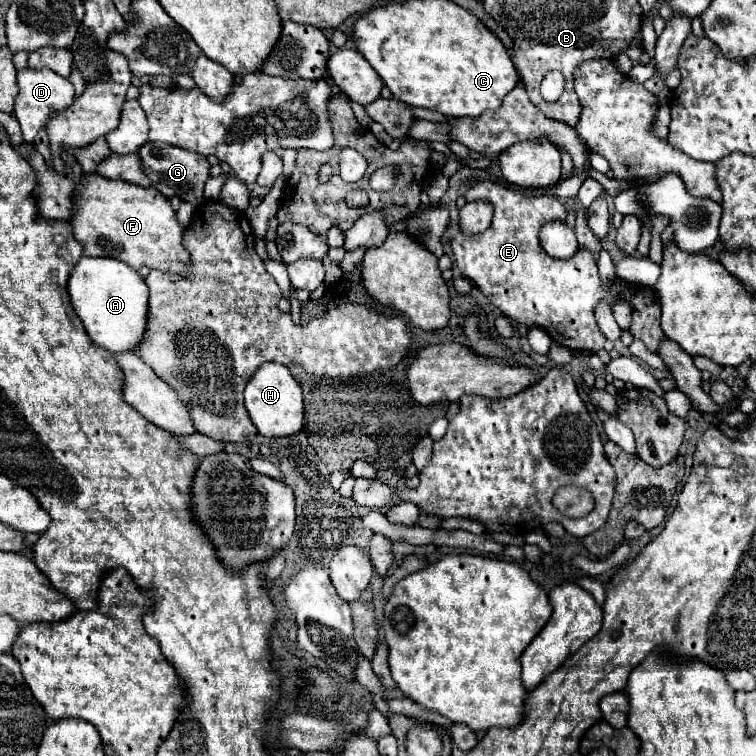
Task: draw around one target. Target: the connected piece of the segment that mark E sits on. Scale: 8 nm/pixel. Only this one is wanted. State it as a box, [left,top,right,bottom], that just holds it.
[454,181,664,353]

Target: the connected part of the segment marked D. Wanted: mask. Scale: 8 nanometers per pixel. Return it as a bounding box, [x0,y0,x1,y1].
[14,69,74,145]

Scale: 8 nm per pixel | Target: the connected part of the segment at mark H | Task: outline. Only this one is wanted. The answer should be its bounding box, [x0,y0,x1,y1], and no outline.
[244,363,304,437]

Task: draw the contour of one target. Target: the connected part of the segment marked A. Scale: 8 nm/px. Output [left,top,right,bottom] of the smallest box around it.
[68,257,148,355]

